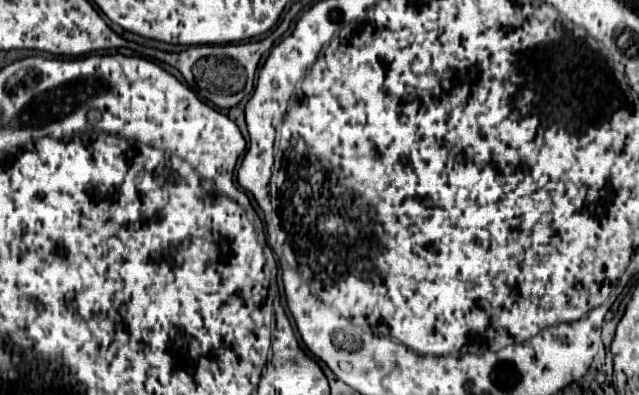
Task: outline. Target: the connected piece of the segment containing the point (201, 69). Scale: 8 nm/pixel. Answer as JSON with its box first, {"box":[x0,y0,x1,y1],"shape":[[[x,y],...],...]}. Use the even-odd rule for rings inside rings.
{"box":[152,26,285,108],"shape":[[[283,26],[275,28],[267,38],[255,40],[255,42],[243,42],[243,44],[225,44],[225,46],[191,46],[183,52],[167,52],[152,49],[154,57],[161,62],[171,64],[177,68],[183,78],[187,80],[189,88],[203,100],[219,106],[219,108],[233,108],[237,106],[245,96],[253,92],[255,82],[255,70],[265,52],[271,50],[273,42],[285,32]]]}

